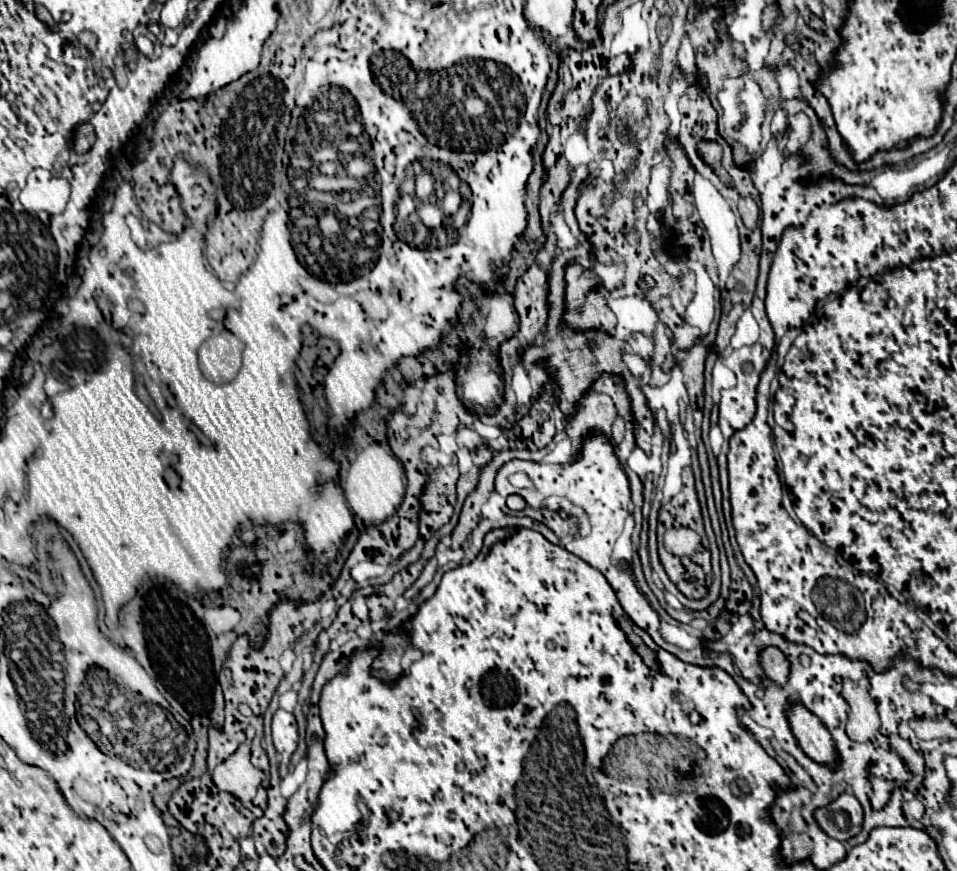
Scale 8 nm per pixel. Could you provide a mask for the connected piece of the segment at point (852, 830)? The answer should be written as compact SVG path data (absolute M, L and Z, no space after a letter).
M841 794L829 806L819 808L815 820L831 838L847 842L863 828L863 806L853 794Z

